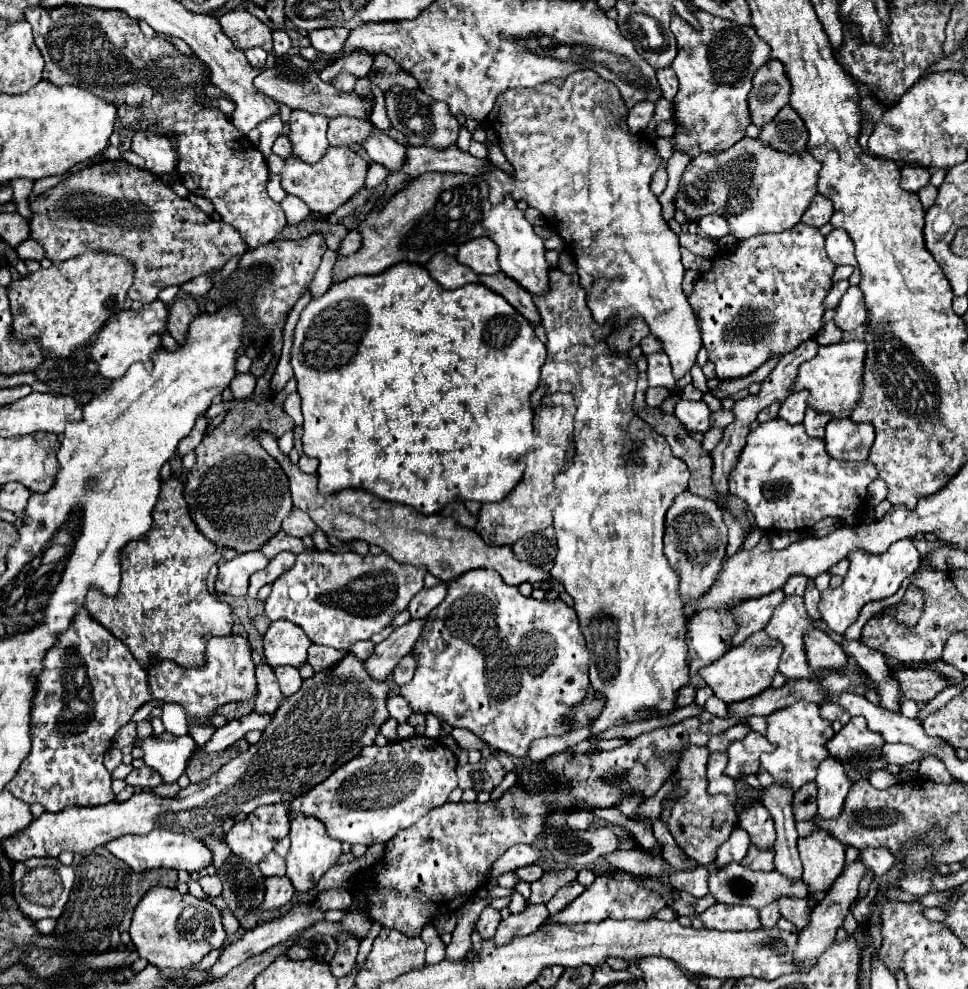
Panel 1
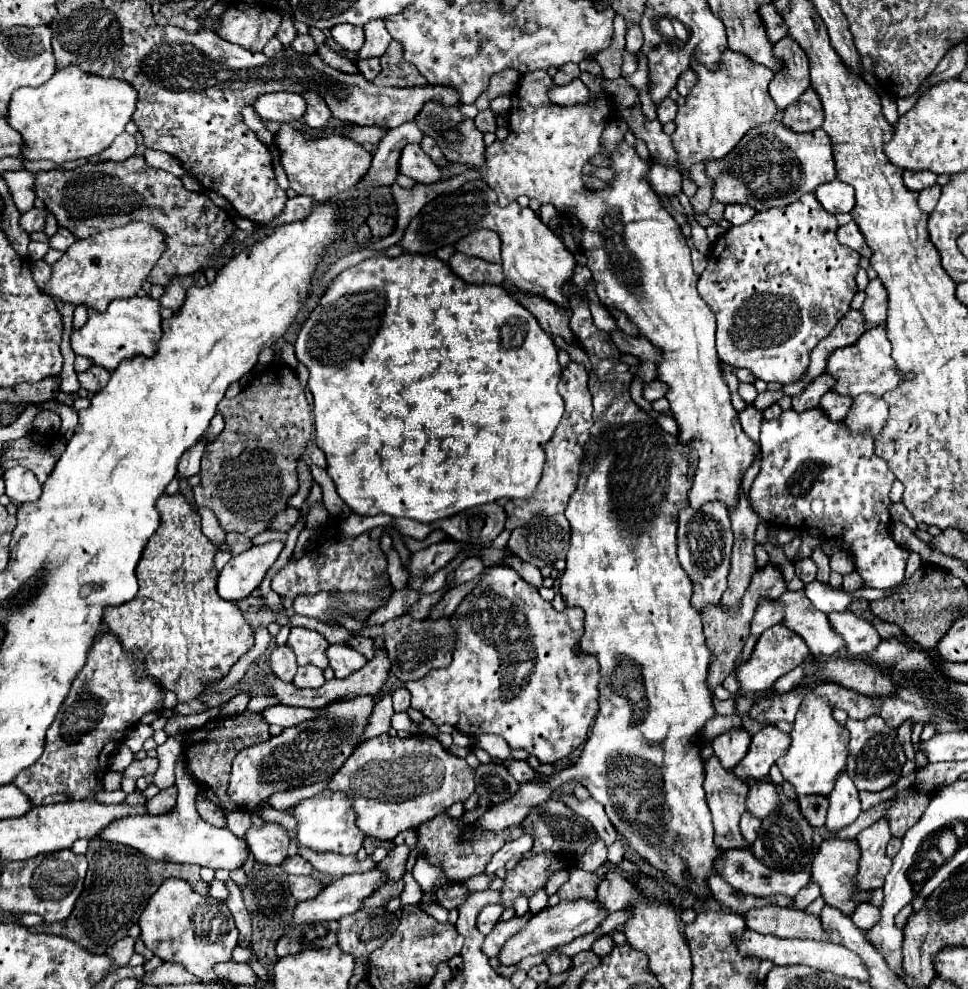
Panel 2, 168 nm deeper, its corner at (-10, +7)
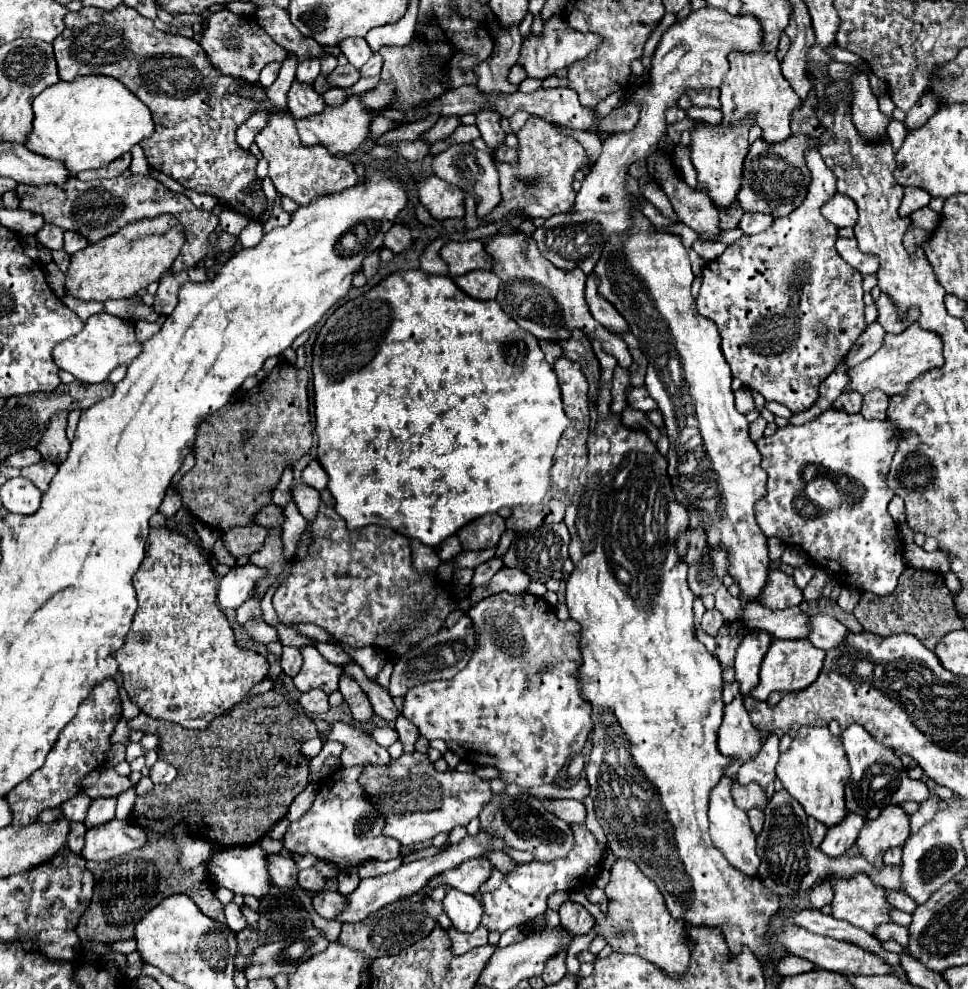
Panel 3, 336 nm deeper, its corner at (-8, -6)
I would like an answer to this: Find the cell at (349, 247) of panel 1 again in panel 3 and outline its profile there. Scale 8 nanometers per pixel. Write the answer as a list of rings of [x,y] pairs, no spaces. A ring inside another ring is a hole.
[[[401,224],[391,226],[389,232],[385,234],[383,248],[389,248],[391,252],[399,254],[399,252],[403,252],[409,246],[411,246],[411,234],[409,234],[409,230],[405,226],[401,226]]]

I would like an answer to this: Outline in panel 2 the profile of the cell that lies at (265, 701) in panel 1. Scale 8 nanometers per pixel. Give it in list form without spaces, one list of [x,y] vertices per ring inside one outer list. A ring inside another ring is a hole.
[[[287,645],[275,647],[273,653],[271,653],[271,669],[273,669],[273,673],[275,673],[281,681],[291,683],[293,677],[295,677],[295,671],[297,671],[295,653],[293,653]]]

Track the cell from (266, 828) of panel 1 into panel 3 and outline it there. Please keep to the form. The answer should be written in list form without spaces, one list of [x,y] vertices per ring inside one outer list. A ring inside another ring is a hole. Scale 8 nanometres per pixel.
[[[269,854],[267,856],[267,872],[275,886],[281,886],[281,888],[297,886],[297,868],[289,856]]]

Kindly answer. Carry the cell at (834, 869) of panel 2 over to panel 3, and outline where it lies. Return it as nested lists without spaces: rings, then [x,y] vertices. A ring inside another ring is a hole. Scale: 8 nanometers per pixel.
[[[857,872],[851,878],[829,878],[825,882],[833,888],[831,916],[837,920],[845,920],[869,934],[879,924],[891,922],[891,906],[885,902],[883,888],[873,886],[873,880],[865,872]]]

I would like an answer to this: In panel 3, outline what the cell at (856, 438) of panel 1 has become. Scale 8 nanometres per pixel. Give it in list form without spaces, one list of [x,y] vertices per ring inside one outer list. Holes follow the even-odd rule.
[[[869,392],[863,396],[863,406],[861,406],[861,416],[865,420],[885,420],[889,396],[881,392]]]

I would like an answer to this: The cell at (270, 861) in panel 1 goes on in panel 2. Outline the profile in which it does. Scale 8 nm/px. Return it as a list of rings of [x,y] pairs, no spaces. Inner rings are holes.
[[[295,855],[295,857],[287,857],[283,861],[283,871],[285,873],[295,873],[295,875],[311,875],[313,873],[313,867],[309,861],[305,861],[301,855]]]

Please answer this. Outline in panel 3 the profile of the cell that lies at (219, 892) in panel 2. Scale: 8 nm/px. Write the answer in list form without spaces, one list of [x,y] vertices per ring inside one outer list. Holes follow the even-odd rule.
[[[235,902],[225,904],[225,918],[227,918],[227,926],[233,932],[239,932],[239,930],[243,930],[247,926],[247,922],[245,922],[245,918],[243,918],[243,914],[241,914],[241,910],[239,910],[239,906]]]

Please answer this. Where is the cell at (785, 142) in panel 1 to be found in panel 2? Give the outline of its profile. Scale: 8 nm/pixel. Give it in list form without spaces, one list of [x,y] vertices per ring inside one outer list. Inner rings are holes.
[[[807,89],[795,103],[783,111],[783,123],[795,133],[815,131],[823,125],[823,107],[819,95],[813,89]]]

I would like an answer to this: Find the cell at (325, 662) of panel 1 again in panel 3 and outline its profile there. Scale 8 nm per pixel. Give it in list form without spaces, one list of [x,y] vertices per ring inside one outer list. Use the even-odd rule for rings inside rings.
[[[343,672],[341,678],[339,678],[339,690],[341,690],[345,702],[349,704],[355,720],[369,720],[369,718],[373,716],[369,698],[363,694],[363,690],[361,690],[361,686],[357,684],[355,678],[351,678],[349,674]]]

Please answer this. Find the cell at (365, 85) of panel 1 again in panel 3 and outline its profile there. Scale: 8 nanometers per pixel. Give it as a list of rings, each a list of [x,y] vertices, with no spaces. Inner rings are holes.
[[[373,54],[373,58],[371,58],[371,60],[369,60],[369,62],[367,62],[359,72],[361,72],[363,78],[373,78],[373,76],[379,76],[381,66],[383,66],[381,56],[379,56],[379,54]]]

